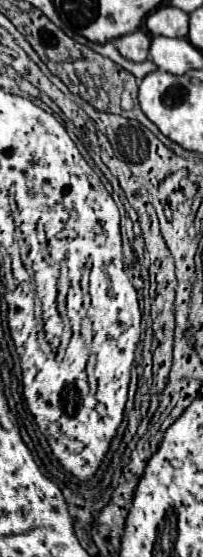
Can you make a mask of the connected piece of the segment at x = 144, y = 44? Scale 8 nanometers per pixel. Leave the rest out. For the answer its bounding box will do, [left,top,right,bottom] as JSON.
[113,31,151,63]

